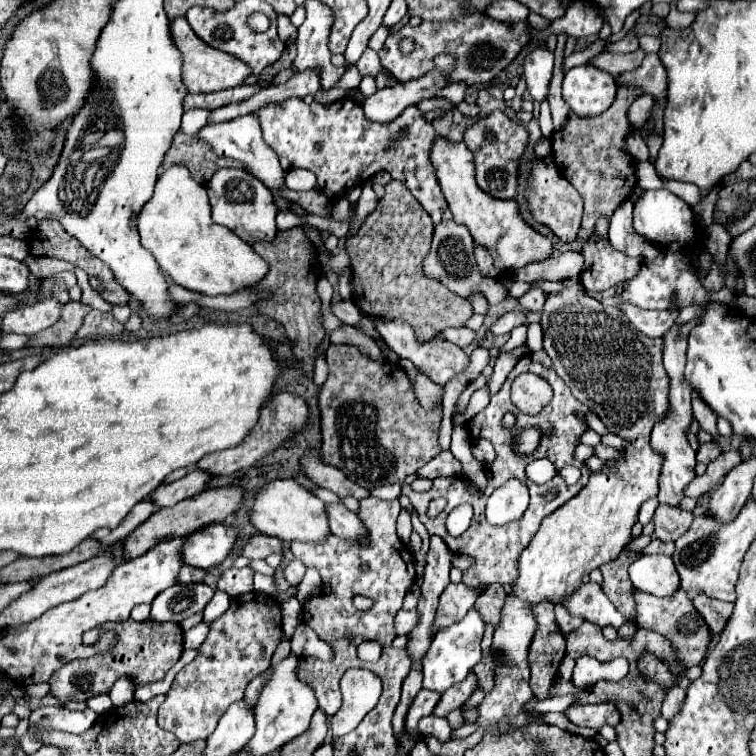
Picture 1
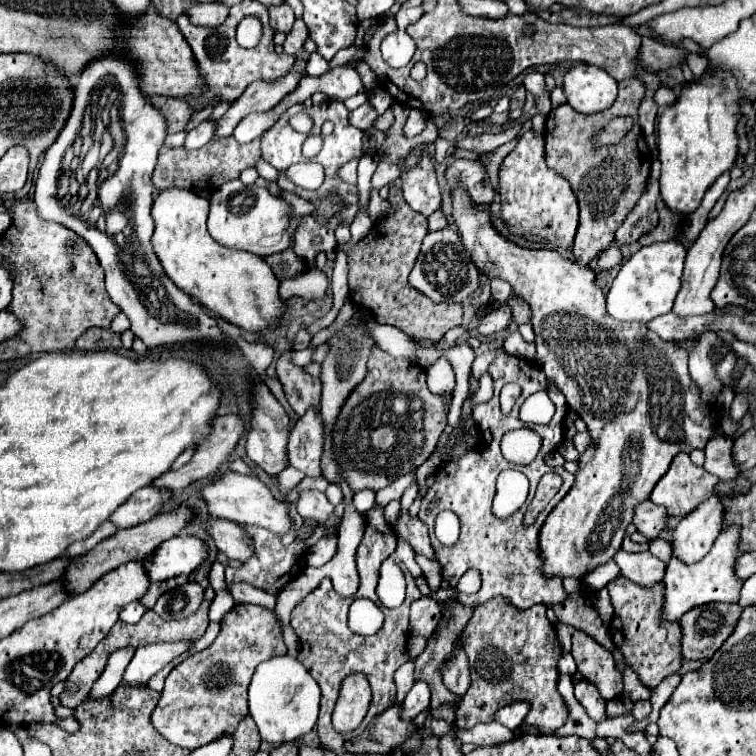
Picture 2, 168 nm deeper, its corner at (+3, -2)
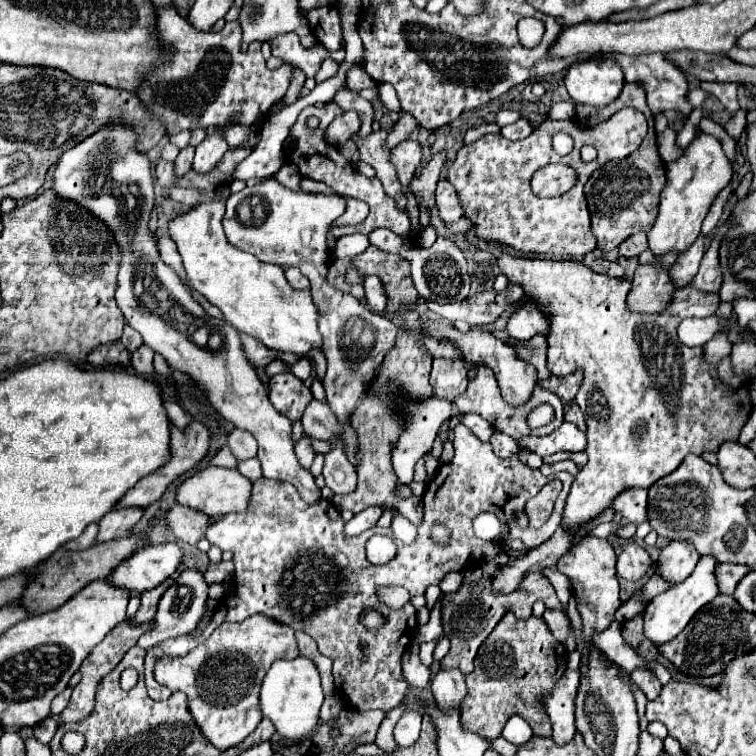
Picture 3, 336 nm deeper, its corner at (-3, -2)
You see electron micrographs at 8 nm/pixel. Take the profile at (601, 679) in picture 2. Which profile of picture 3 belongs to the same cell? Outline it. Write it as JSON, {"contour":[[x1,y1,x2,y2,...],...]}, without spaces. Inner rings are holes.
{"contour":[[546,609,544,611,544,621,548,623,550,631,554,633,554,637,560,641,560,643,566,643,568,635,570,635,570,619,564,611,556,611,556,609]]}

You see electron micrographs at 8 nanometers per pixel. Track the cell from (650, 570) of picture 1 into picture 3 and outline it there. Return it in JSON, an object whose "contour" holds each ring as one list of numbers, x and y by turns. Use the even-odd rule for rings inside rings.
{"contour":[[628,541,620,549,616,569,618,569,618,575,626,581,640,581,642,577,646,577,652,571,652,565,654,565,654,561,652,561,650,553,644,547,640,547,638,543]]}

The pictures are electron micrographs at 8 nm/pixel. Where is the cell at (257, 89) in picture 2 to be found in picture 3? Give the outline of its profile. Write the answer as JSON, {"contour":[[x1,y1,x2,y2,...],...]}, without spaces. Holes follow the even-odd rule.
{"contour":[[220,127,218,131,214,131,212,135,208,135,198,147,196,147,196,165,194,171,202,173,202,171,210,171,214,167,214,163,218,163,222,159,222,155,228,151,228,143,224,141,224,135,222,135,222,129]]}

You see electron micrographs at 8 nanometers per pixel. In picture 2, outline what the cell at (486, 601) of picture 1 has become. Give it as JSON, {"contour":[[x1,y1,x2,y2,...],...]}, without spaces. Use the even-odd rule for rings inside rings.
{"contour":[[496,595,476,607,474,617,462,633,462,639,470,663,472,685,456,707,458,729,472,729,478,725,478,721,490,723,494,713,512,701,530,703,530,711,524,717,524,723,536,727,540,733,552,735,564,725,568,709,556,689,556,663,562,655,562,647,558,643,554,625,546,617,544,605,516,611,516,607,506,605,502,595]]}

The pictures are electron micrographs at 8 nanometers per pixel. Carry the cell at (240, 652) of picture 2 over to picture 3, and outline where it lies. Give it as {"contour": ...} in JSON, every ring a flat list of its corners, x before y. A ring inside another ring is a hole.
{"contour":[[252,615,242,623,222,623,210,639,184,657,160,659,154,667,154,677,170,691,186,693,194,723,206,741,224,751,244,741,262,721,258,693,270,665,278,659,294,657,298,657,294,629,278,625,266,615]]}

